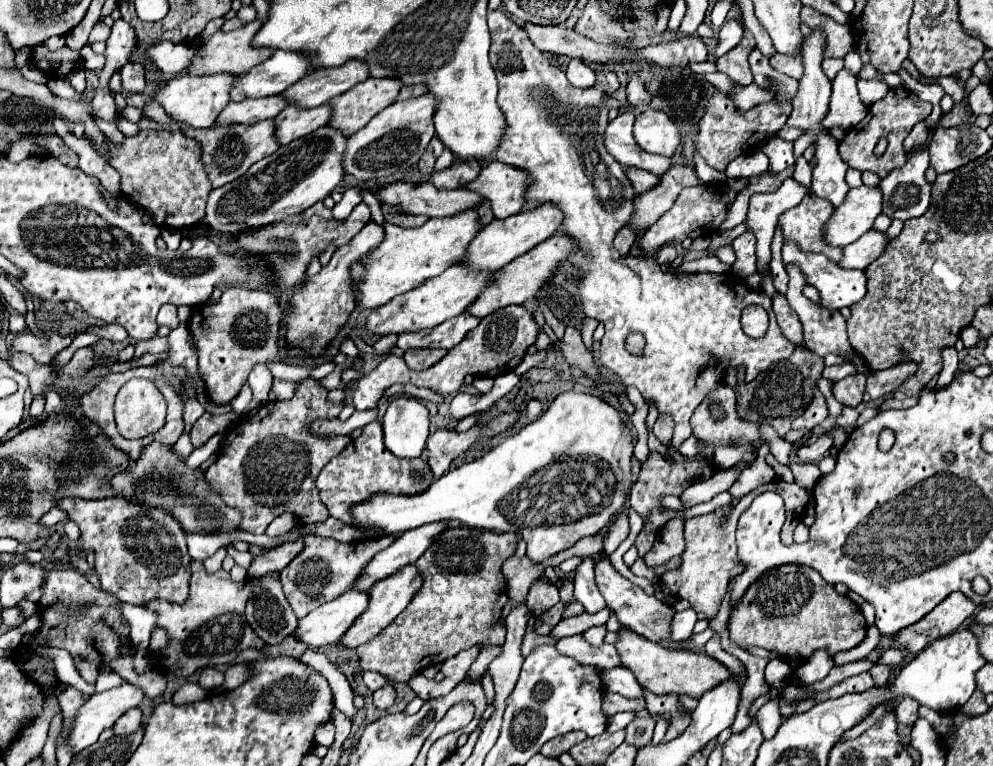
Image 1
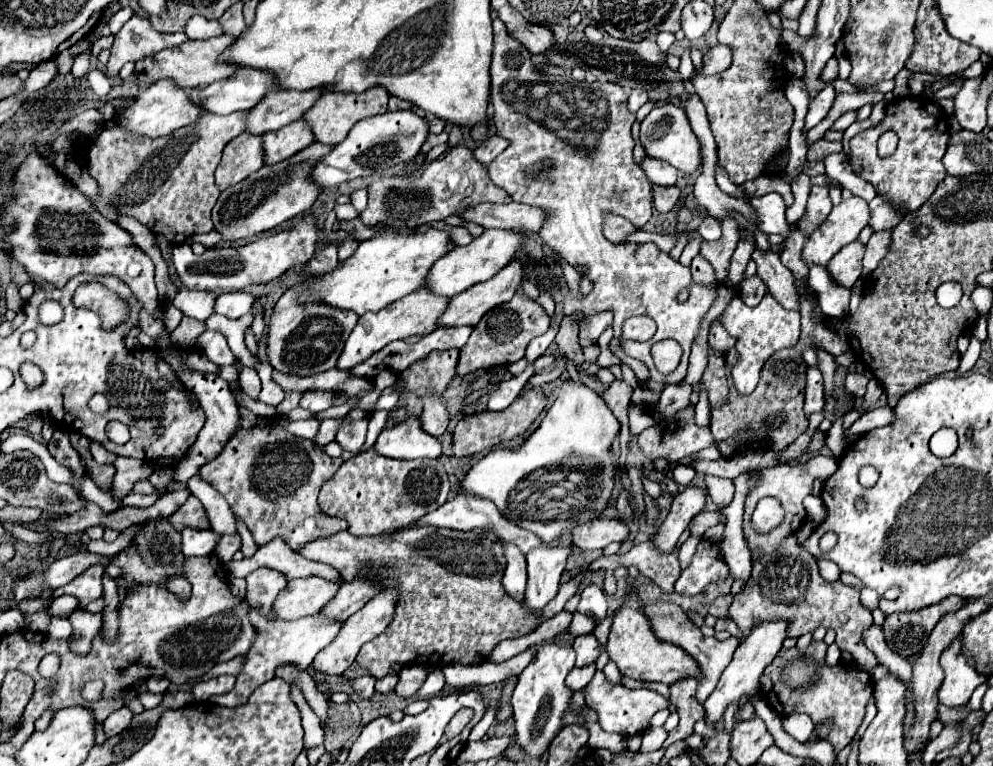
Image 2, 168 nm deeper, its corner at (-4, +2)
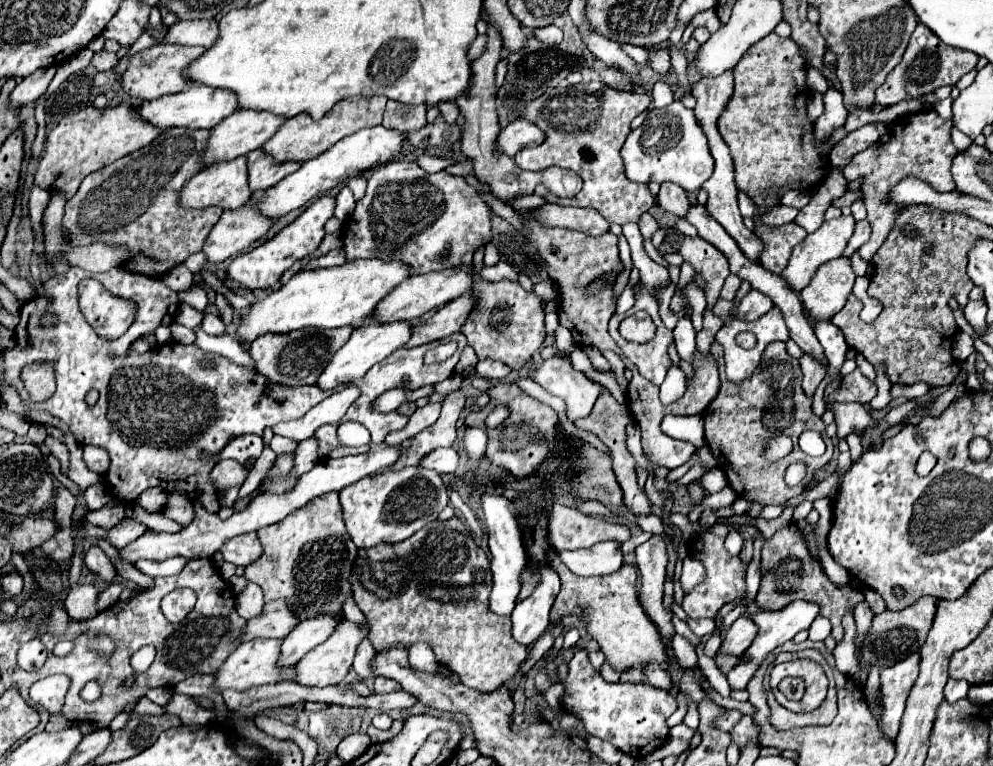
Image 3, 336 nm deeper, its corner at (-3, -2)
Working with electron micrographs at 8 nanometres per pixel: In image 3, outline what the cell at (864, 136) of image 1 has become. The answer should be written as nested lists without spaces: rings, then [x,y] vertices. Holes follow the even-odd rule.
[[[936,110],[910,114],[902,120],[892,122],[892,126],[890,126],[892,138],[888,142],[884,142],[884,144],[876,142],[876,144],[868,146],[866,150],[858,152],[844,166],[842,172],[848,182],[862,180],[860,188],[862,188],[864,202],[868,208],[868,222],[872,226],[870,240],[858,250],[866,262],[870,262],[874,252],[882,246],[882,242],[894,228],[894,218],[898,218],[898,214],[904,208],[908,208],[908,206],[894,206],[894,202],[886,202],[886,194],[890,194],[890,190],[902,178],[922,178],[922,182],[930,182],[930,186],[934,186],[934,190],[956,190],[952,174],[950,174],[950,166],[952,166],[952,158],[958,154],[958,150],[954,148],[954,144],[950,140],[950,128],[952,128],[952,120],[940,118]]]

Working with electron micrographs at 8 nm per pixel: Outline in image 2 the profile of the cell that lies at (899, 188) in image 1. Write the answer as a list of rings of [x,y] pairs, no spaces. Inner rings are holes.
[[[879,196],[869,202],[869,210],[871,210],[869,226],[873,228],[873,232],[891,230],[893,226],[899,224],[899,216],[893,214],[891,206],[887,206],[887,202],[883,202],[883,198],[879,198]]]

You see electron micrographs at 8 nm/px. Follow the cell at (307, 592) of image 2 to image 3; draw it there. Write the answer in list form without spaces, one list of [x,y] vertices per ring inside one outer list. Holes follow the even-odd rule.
[[[268,602],[258,618],[248,620],[244,626],[244,636],[242,640],[252,640],[252,638],[286,638],[294,626],[298,626],[300,618],[286,606],[286,602]]]

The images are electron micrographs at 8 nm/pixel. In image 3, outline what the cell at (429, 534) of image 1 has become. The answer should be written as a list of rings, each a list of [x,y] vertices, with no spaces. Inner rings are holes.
[[[318,614],[318,618],[308,618],[306,622],[300,622],[284,638],[280,666],[290,666],[300,662],[312,648],[330,638],[330,634],[336,630],[340,622],[342,618],[338,614]]]

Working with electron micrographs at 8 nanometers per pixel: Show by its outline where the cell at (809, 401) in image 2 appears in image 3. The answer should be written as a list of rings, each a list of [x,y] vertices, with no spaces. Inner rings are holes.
[[[804,354],[804,356],[800,358],[800,366],[802,366],[802,372],[804,372],[802,388],[804,388],[806,396],[812,398],[814,392],[816,392],[816,388],[818,388],[818,384],[820,384],[820,382],[824,380],[824,376],[826,376],[826,370],[824,370],[812,356],[808,356],[808,354]]]

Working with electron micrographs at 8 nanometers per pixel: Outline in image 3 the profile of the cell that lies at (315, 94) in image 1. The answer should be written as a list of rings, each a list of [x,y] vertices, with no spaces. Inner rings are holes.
[[[236,110],[212,128],[212,136],[204,152],[206,164],[232,160],[260,148],[262,142],[282,126],[282,122],[286,122],[286,118],[274,118],[274,114],[260,110]]]

